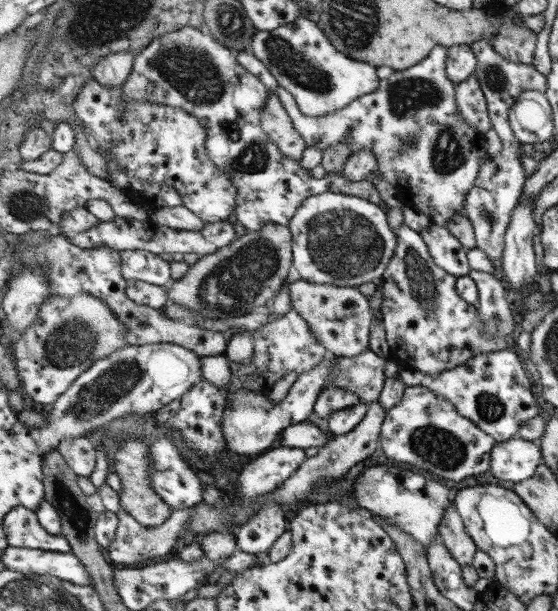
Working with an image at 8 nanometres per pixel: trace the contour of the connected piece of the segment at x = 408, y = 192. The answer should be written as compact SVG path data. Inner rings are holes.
M435 49L426 56L420 63L413 64L411 67L405 68L401 71L393 71L393 73L387 79L382 80L378 90L375 90L372 94L357 98L353 100L347 107L341 108L338 111L331 112L330 115L324 115L323 117L311 117L308 116L298 105L295 96L289 92L286 87L279 85L277 88L277 95L280 97L284 108L288 111L290 117L295 124L295 129L303 136L303 139L307 142L308 146L315 146L322 151L326 150L329 146L338 143L349 144L353 152L366 149L367 151L374 151L379 160L379 168L385 174L385 180L395 187L395 192L398 194L398 200L403 204L403 207L412 208L425 214L430 218L432 224L440 226L440 228L446 228L450 217L463 208L463 200L466 192L468 192L474 184L478 167L481 164L486 164L488 154L484 146L484 133L476 132L473 128L470 128L457 113L457 106L454 100L455 82L447 78L445 73L445 54L444 49Z

